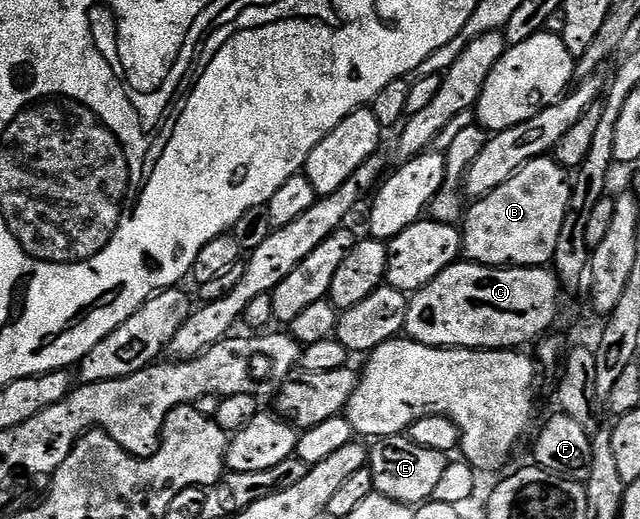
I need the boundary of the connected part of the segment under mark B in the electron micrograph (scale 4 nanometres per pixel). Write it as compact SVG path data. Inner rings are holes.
M549 155L529 160L508 182L496 186L488 194L477 197L474 204L465 209L461 221L462 256L471 264L483 264L489 268L540 268L549 265L556 254L556 242L560 238L560 226L564 226L564 214L570 201L571 181L567 169L558 165Z

